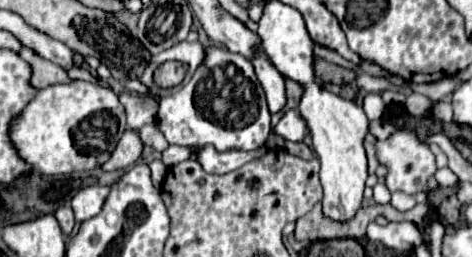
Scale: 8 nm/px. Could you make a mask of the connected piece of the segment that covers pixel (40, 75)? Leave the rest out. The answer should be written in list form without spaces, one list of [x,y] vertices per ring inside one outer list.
[[[29,47],[21,49],[21,57],[23,57],[23,59],[31,65],[31,69],[33,69],[33,75],[31,75],[31,79],[29,79],[29,83],[31,83],[33,89],[45,89],[45,87],[49,87],[49,85],[53,85],[53,83],[71,83],[71,81],[73,81],[61,67],[57,67],[57,65],[53,65],[51,61],[39,57],[39,55],[33,53]]]

